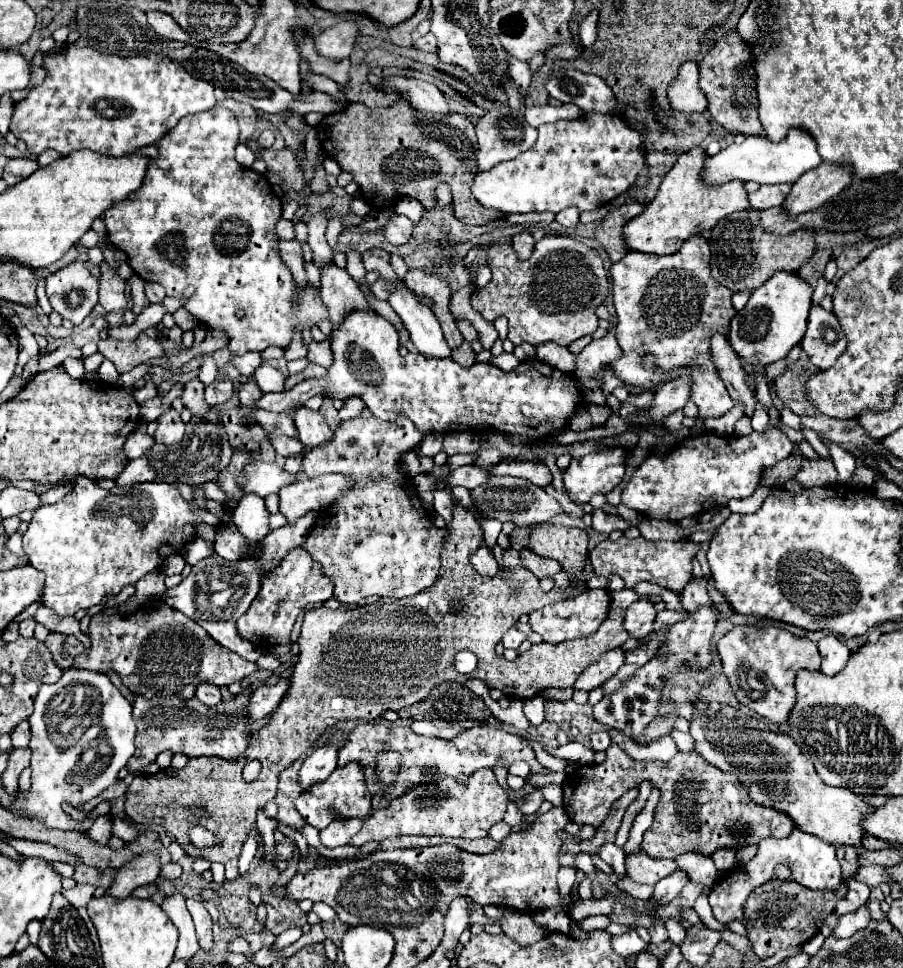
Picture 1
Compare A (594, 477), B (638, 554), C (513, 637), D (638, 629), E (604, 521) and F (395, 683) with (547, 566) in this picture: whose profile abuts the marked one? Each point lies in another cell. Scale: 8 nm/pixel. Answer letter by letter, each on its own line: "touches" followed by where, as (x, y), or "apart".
A: apart
B: apart
C: apart
D: apart
E: apart
F: touches (532, 572)

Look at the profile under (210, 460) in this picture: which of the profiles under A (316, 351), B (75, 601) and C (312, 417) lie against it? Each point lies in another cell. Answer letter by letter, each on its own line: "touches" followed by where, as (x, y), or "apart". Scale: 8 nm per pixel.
A: apart
B: touches (145, 482)
C: apart

